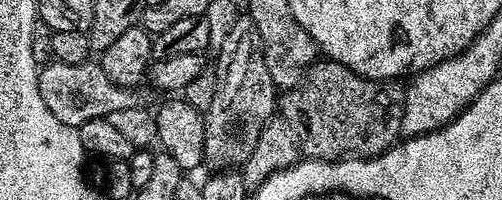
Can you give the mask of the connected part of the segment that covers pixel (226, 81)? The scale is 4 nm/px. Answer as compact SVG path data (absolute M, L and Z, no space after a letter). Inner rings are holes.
M238 16L231 31L224 39L221 57L226 63L218 74L216 96L204 111L204 162L214 172L230 172L241 168L252 156L252 148L260 138L260 132L271 121L276 110L276 87L268 72L268 64L262 55L260 32L248 16Z

